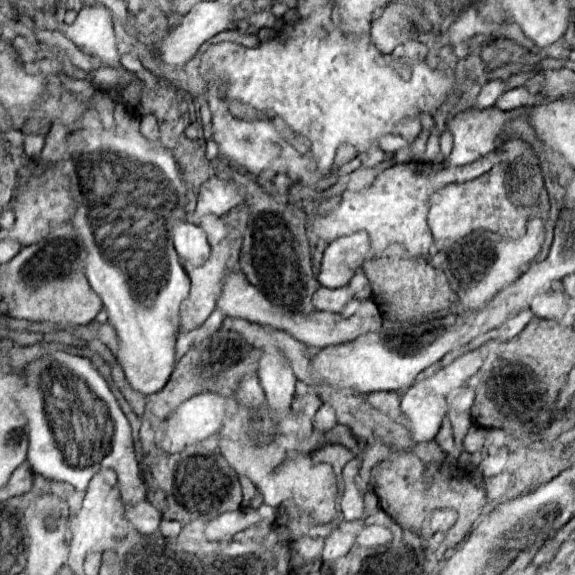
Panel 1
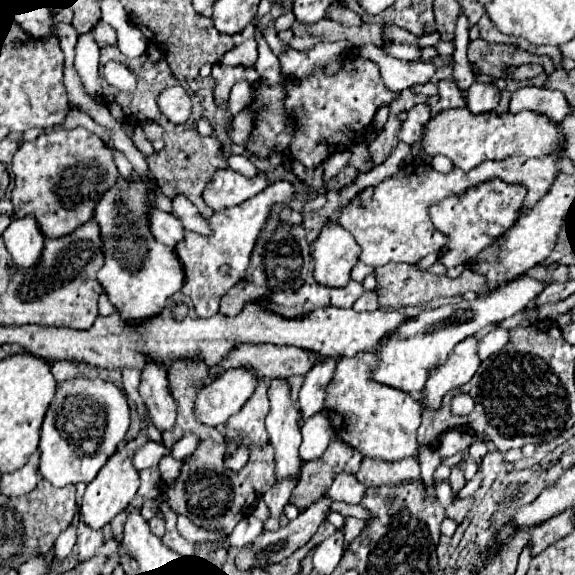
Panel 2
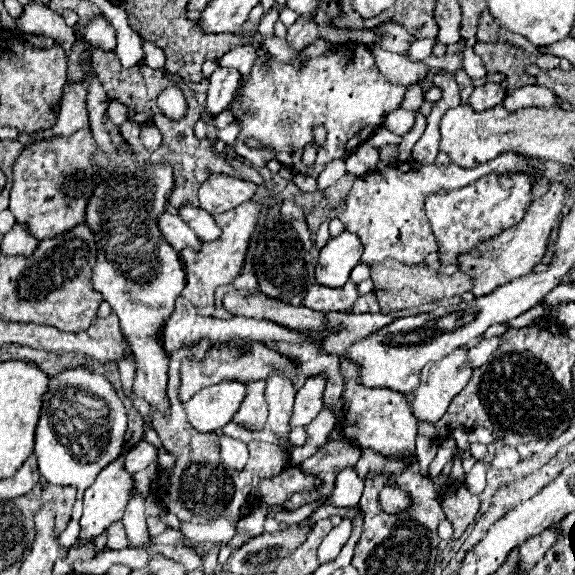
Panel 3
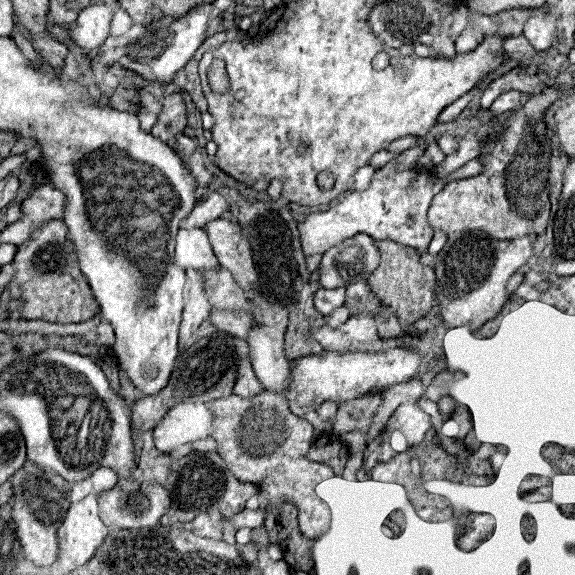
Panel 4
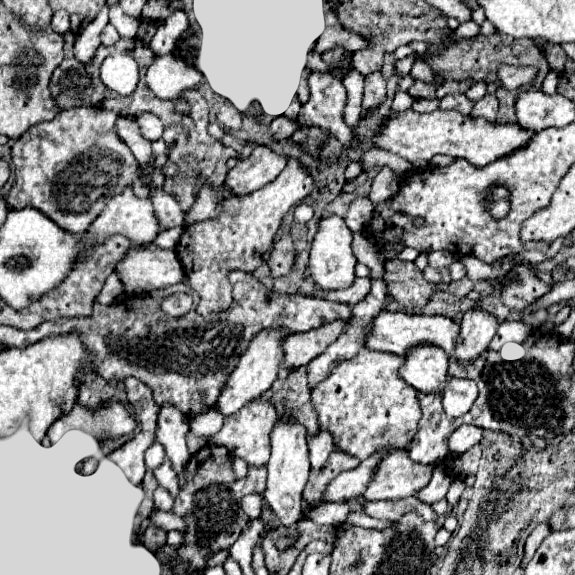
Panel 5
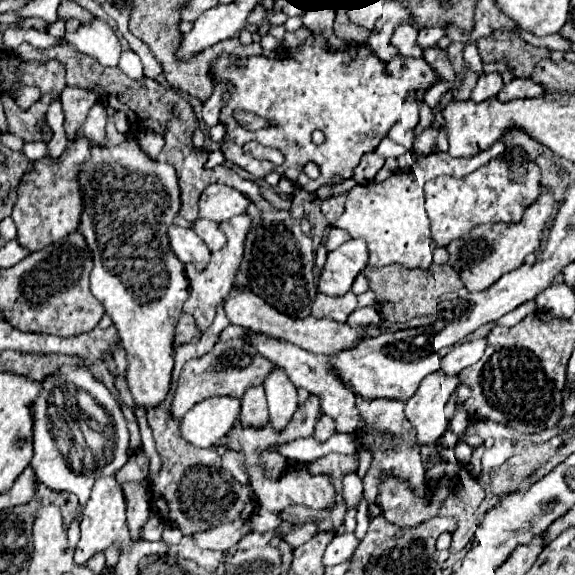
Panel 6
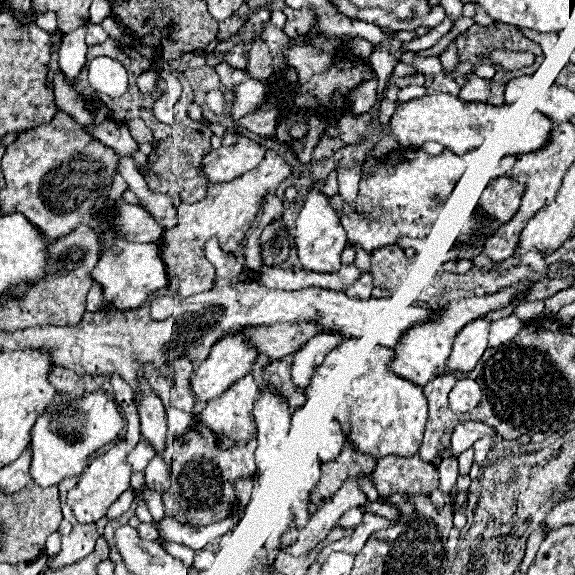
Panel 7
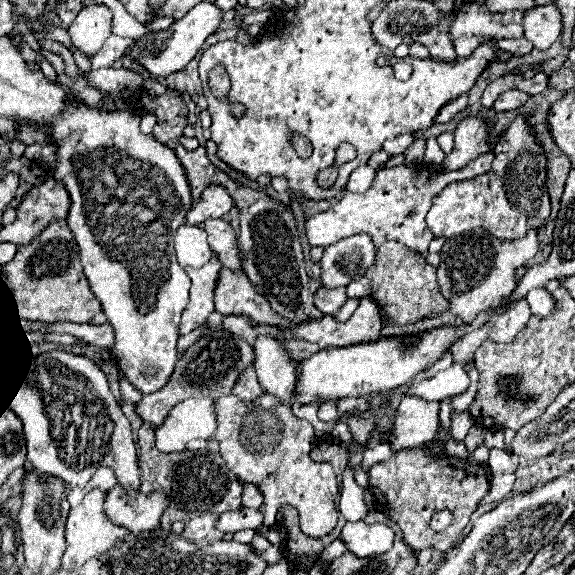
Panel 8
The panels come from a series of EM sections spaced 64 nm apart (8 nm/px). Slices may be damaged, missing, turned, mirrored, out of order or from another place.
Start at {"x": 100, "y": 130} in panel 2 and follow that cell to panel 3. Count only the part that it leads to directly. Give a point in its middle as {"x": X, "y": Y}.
{"x": 73, "y": 115}

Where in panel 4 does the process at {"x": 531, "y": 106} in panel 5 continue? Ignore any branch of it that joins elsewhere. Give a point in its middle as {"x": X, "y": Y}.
{"x": 506, "y": 102}

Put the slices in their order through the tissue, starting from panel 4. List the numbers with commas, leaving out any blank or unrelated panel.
4, 8, 1, 6, 3, 2, 7, 5

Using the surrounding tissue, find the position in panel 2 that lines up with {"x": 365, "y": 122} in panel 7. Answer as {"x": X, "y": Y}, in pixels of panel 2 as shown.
{"x": 377, "y": 139}

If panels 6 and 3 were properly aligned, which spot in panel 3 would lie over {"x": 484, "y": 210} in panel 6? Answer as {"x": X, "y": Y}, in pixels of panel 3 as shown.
{"x": 486, "y": 218}

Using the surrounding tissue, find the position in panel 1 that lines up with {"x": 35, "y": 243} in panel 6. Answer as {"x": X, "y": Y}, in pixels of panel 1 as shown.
{"x": 33, "y": 235}

